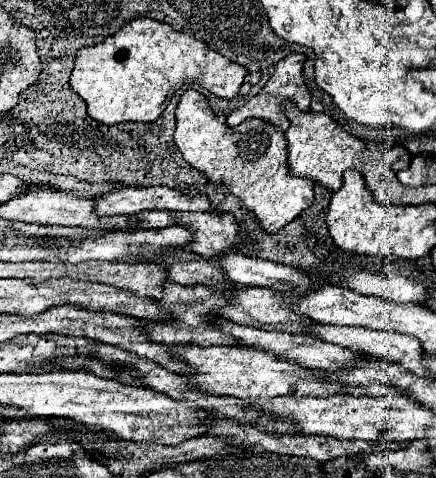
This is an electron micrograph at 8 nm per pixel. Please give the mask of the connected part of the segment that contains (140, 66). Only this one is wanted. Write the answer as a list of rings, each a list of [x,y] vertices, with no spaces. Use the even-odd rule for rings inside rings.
[[[140,18],[140,20],[132,20],[130,24],[126,24],[126,28],[118,30],[114,36],[106,38],[104,42],[80,48],[74,60],[74,70],[70,74],[70,86],[88,104],[88,114],[102,124],[154,122],[164,112],[166,94],[170,92],[172,86],[184,80],[196,80],[198,86],[206,88],[208,92],[220,98],[234,98],[240,92],[240,86],[246,74],[248,70],[242,64],[232,62],[220,52],[208,50],[208,44],[204,40],[178,32],[164,22],[158,22],[152,18]]]

